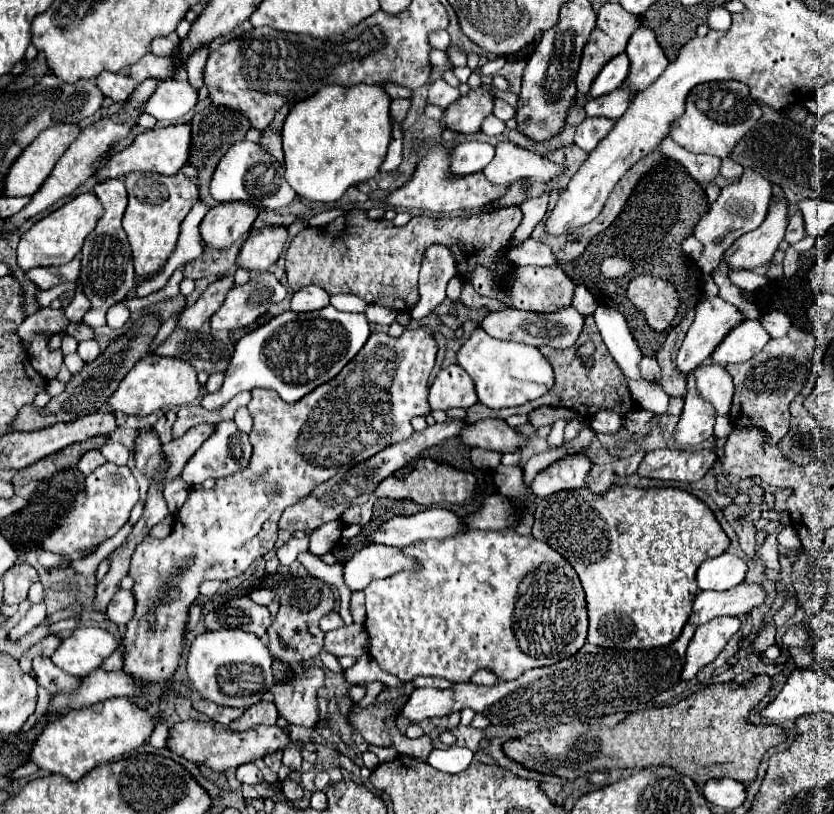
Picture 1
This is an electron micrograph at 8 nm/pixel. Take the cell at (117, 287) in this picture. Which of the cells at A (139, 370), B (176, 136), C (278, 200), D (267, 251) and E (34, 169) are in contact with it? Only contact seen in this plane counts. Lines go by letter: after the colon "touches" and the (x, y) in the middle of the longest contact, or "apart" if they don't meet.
A: apart
B: touches (111, 178)
C: apart
D: apart
E: apart

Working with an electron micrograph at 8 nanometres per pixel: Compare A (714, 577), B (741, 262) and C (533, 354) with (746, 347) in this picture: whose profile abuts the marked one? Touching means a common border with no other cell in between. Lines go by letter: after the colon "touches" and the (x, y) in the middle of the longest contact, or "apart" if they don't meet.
A: apart
B: apart
C: apart

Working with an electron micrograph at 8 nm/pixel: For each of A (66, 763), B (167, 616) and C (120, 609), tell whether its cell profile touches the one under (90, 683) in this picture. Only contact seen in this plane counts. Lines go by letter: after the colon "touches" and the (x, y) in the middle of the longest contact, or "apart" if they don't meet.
A: touches (96, 702)
B: touches (130, 675)
C: apart

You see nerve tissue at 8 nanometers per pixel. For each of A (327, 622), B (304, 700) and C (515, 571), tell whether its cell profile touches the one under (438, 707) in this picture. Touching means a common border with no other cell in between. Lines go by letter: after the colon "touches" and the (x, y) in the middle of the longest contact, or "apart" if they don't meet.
A: apart
B: apart
C: touches (544, 665)

